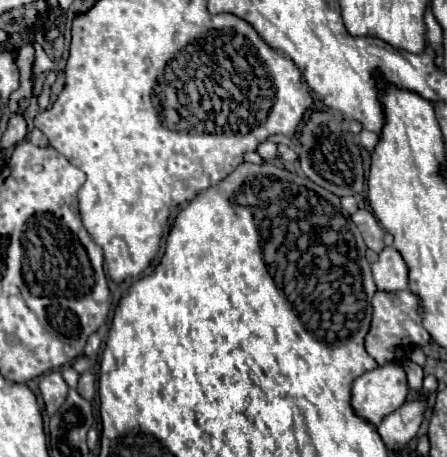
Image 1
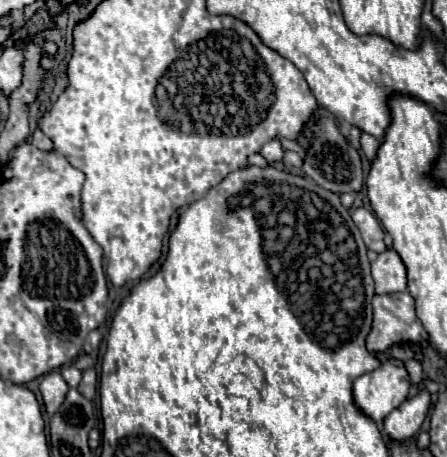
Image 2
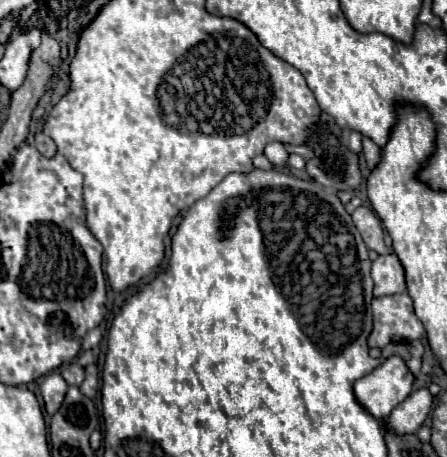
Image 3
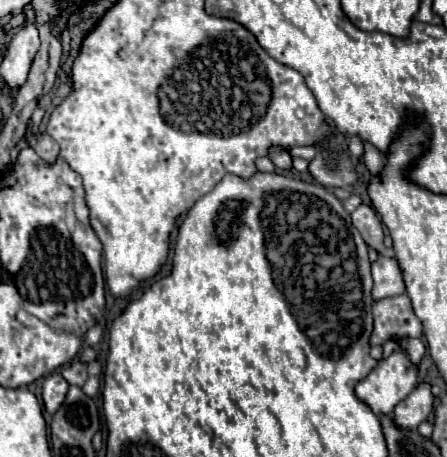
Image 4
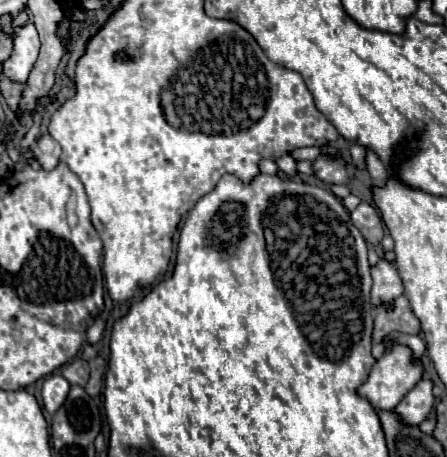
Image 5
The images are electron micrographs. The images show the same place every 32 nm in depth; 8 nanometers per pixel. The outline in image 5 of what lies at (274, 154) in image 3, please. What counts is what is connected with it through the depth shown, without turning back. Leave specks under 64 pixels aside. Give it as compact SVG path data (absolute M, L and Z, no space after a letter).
M284 154L284 156L276 158L276 164L278 164L278 168L280 168L282 172L286 172L288 176L294 176L294 174L296 174L296 162L294 162L294 158L292 158L290 154Z

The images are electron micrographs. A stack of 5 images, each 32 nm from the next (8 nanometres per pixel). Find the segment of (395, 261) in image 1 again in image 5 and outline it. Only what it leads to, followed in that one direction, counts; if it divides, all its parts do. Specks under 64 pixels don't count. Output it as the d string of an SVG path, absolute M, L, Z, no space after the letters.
M380 258L376 266L372 266L372 304L392 302L396 296L404 292L402 278L398 274L398 268L394 262L388 262L386 258Z

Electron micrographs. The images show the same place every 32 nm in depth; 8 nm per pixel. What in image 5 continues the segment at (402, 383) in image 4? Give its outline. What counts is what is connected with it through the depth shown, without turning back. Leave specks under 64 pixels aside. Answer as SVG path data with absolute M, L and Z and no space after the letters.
M396 344L380 360L376 360L368 380L360 384L358 394L366 398L372 408L394 410L396 404L420 382L422 364L412 360L410 348Z

